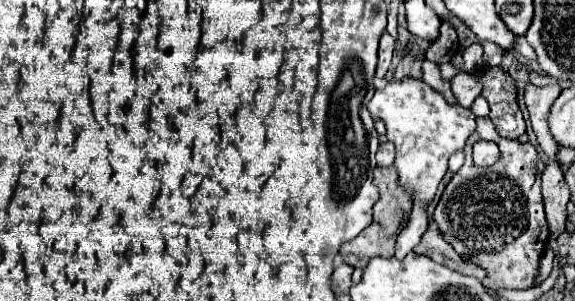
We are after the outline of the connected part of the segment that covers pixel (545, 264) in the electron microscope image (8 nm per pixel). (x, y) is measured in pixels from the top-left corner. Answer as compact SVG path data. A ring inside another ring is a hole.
M548 247L548 249L546 249L546 255L540 259L540 277L536 279L536 283L542 283L542 281L550 275L550 271L552 271L552 261L554 261L554 253L552 253L552 249Z

